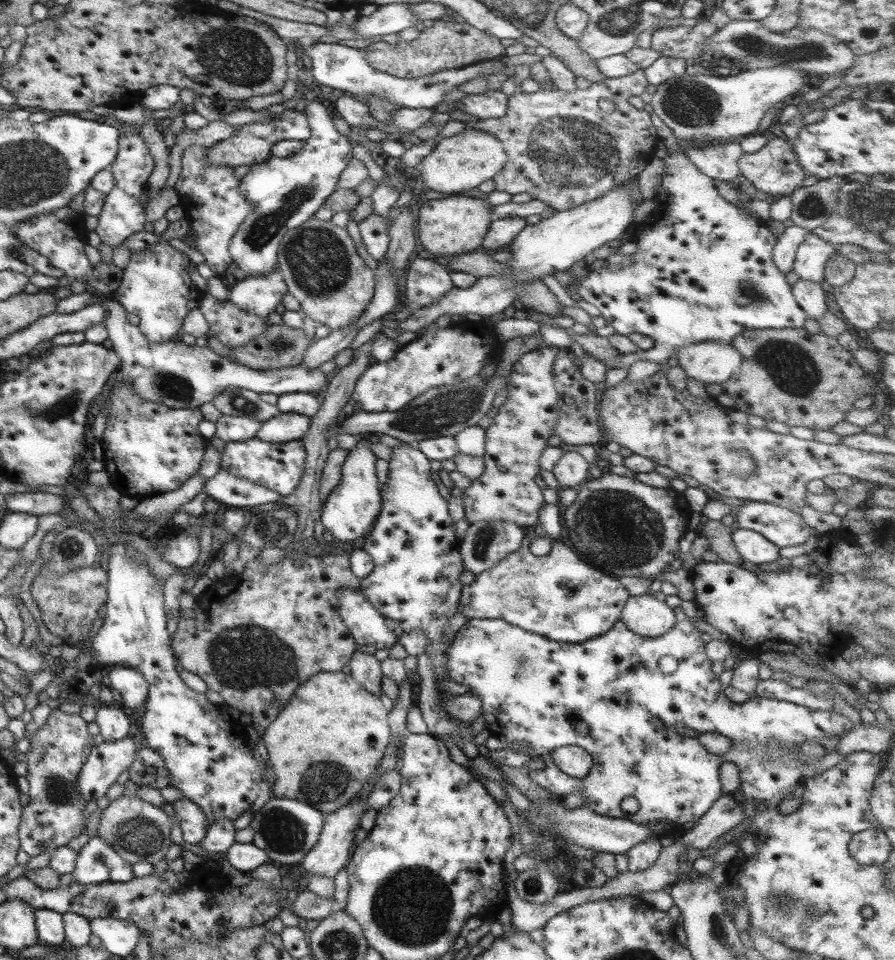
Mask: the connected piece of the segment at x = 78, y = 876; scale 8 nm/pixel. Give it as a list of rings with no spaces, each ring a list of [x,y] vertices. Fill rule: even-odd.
[[[99,836],[91,837],[76,853],[73,880],[81,886],[124,883],[131,880],[132,864],[125,862],[113,847]]]

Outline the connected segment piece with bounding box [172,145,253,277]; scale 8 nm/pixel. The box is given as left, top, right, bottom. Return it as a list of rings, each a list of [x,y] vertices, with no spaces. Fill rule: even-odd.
[[[189,145],[181,151],[181,173],[172,190],[177,194],[178,206],[184,211],[192,231],[195,251],[203,256],[204,263],[218,277],[226,273],[225,268],[232,262],[228,252],[229,242],[241,222],[253,211],[253,206],[240,196],[240,181],[234,178],[233,168],[208,166],[205,152],[206,148],[199,145]]]

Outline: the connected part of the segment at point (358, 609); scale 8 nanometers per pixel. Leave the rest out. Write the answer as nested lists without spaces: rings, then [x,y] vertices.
[[[339,588],[337,614],[357,646],[371,645],[376,650],[385,650],[396,643],[393,631],[385,627],[383,616],[369,604],[360,588]]]

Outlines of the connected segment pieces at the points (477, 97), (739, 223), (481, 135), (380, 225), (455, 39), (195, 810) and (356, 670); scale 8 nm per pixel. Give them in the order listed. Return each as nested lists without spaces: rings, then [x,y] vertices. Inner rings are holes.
[[[486,90],[482,94],[465,94],[462,99],[454,101],[451,106],[473,118],[501,118],[506,113],[507,96],[500,90]]]
[[[681,144],[675,150],[666,148],[662,161],[665,172],[657,191],[649,199],[655,203],[655,209],[639,224],[639,236],[635,240],[639,248],[630,256],[633,264],[617,269],[596,264],[577,286],[576,292],[582,300],[598,311],[598,315],[613,327],[615,334],[626,336],[637,333],[653,340],[653,347],[649,350],[620,353],[613,360],[601,360],[601,363],[607,368],[623,369],[637,360],[649,360],[660,365],[675,354],[677,347],[685,344],[727,344],[743,331],[802,328],[806,320],[805,312],[795,303],[785,275],[773,264],[772,249],[776,238],[773,232],[769,232],[766,223],[742,214],[733,204],[723,200],[713,186],[713,180],[689,162]]]
[[[464,129],[451,137],[437,141],[437,145],[423,160],[417,171],[417,186],[435,192],[465,192],[478,188],[483,182],[493,179],[505,163],[505,151],[501,142],[479,129]]]
[[[371,214],[358,222],[357,227],[367,254],[376,261],[383,259],[389,240],[386,232],[387,226],[383,223],[383,220],[379,216]]]
[[[437,19],[433,25],[419,31],[418,37],[411,41],[399,39],[393,45],[377,41],[361,48],[365,59],[371,67],[379,72],[401,78],[421,78],[427,74],[435,74],[439,70],[463,68],[464,66],[489,61],[505,54],[505,48],[497,37],[481,32],[466,22],[443,21]]]
[[[182,798],[172,803],[175,814],[170,821],[179,824],[183,841],[187,844],[199,844],[205,838],[208,821],[197,804]]]
[[[358,648],[354,650],[350,657],[349,668],[351,668],[350,676],[371,695],[379,697],[381,693],[382,671],[380,663],[369,654],[358,652]]]

